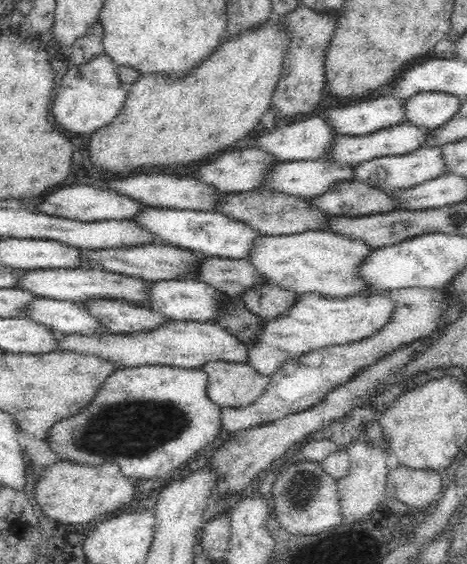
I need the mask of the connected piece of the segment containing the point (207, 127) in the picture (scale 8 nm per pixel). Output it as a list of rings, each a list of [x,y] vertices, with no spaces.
[[[273,17],[271,21],[253,29],[238,34],[236,37],[225,37],[221,44],[205,59],[200,62],[192,71],[189,71],[183,78],[173,79],[173,77],[165,77],[165,75],[141,75],[137,80],[127,87],[127,96],[121,112],[117,114],[113,122],[107,123],[104,127],[99,128],[89,136],[89,156],[95,168],[105,170],[109,174],[119,174],[119,178],[127,178],[131,175],[140,174],[137,170],[145,170],[145,168],[189,168],[193,164],[197,164],[199,160],[205,160],[208,154],[215,154],[219,150],[227,150],[229,146],[237,144],[237,140],[245,138],[255,126],[261,126],[260,118],[269,110],[269,102],[273,96],[275,84],[279,80],[281,72],[281,64],[283,64],[283,56],[285,56],[285,48],[287,48],[287,35],[283,31],[279,31],[276,19]]]

